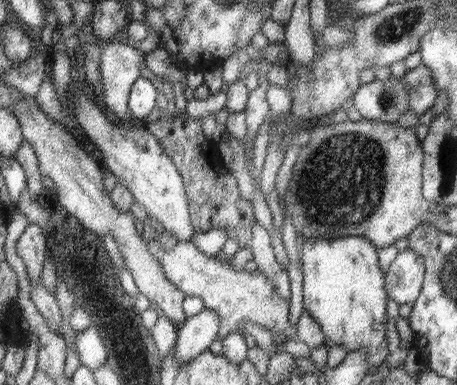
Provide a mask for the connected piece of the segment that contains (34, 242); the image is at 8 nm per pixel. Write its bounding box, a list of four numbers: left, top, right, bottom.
[16,223,46,285]

